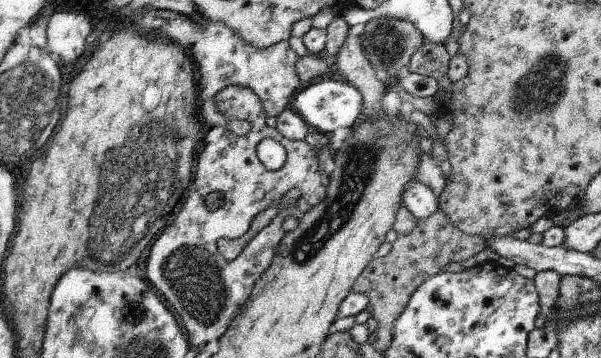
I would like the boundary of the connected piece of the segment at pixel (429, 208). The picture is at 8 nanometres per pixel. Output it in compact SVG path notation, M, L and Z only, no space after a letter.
M410 180L400 200L417 219L425 219L439 210L439 198L434 196L434 192L428 186L418 181Z

